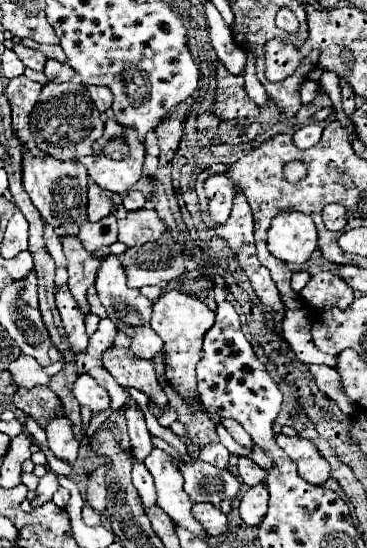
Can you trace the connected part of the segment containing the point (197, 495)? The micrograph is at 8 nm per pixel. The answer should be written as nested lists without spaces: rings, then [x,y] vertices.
[[[151,435],[154,447],[163,449],[171,455],[183,471],[185,477],[185,493],[193,503],[211,503],[219,505],[225,497],[235,497],[239,491],[239,481],[227,469],[215,469],[205,461],[183,461],[175,447],[170,446],[163,439]]]

